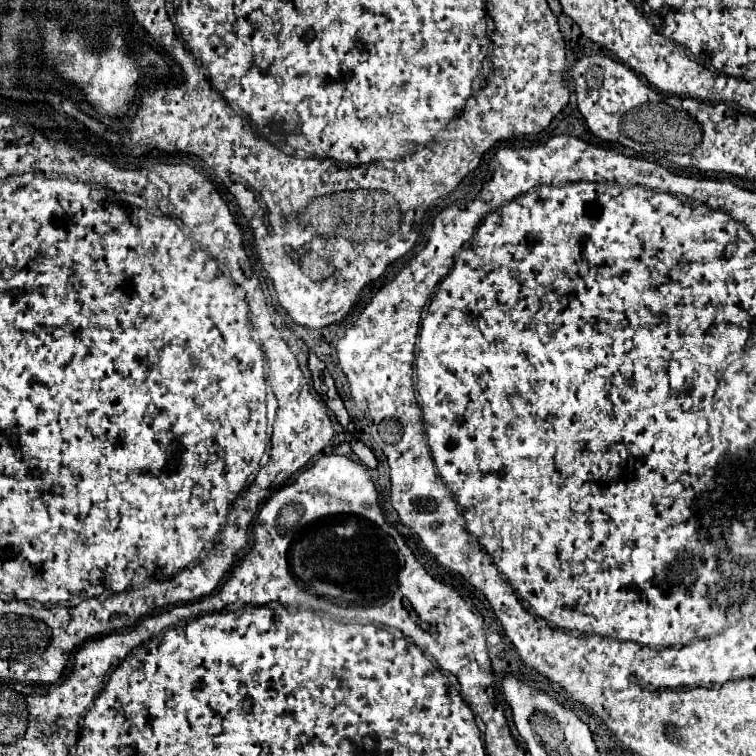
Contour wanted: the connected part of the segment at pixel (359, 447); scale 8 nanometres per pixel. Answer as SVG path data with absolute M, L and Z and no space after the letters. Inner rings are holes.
M355 440L351 444L353 453L358 457L360 463L370 469L375 469L378 465L377 459L370 448L360 440Z

